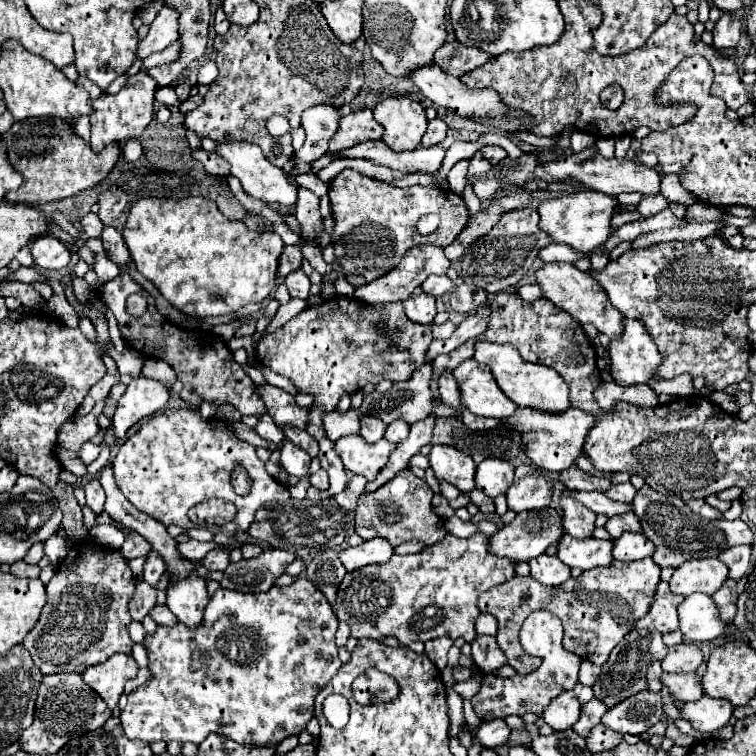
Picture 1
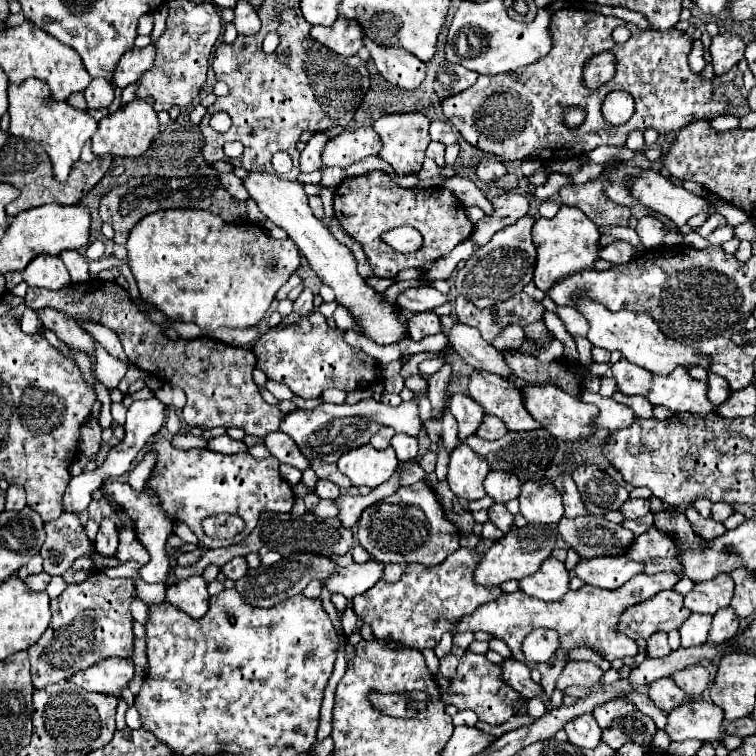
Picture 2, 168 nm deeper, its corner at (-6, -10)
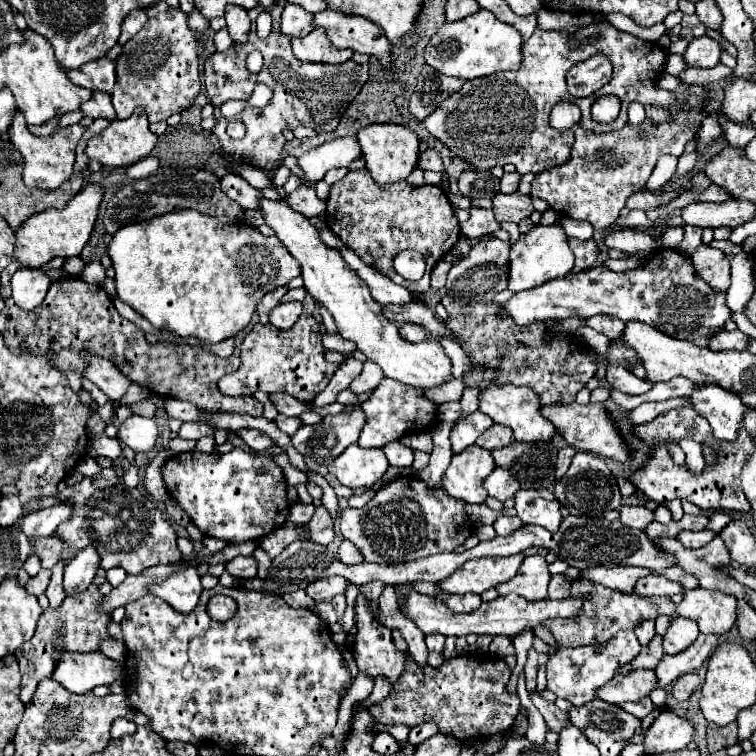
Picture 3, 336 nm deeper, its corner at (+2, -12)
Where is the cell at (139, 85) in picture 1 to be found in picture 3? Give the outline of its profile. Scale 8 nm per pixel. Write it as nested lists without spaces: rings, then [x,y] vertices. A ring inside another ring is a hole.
[[[136,108],[136,112],[130,118],[116,120],[106,130],[102,130],[98,136],[90,138],[86,144],[86,154],[88,154],[88,158],[98,160],[106,168],[126,168],[126,166],[132,166],[132,164],[144,160],[156,146],[156,140],[158,140],[156,134],[152,134],[148,130],[148,120],[146,120],[144,108]]]

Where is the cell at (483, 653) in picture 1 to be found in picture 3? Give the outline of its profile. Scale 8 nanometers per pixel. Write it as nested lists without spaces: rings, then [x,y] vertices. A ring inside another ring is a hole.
[[[532,694],[530,700],[534,702],[534,706],[538,708],[538,712],[540,712],[542,718],[546,720],[548,730],[560,734],[560,728],[566,728],[566,726],[568,726],[568,714],[566,714],[566,712],[558,710],[554,704],[546,702],[546,700],[544,700],[542,696],[538,696],[538,694]]]

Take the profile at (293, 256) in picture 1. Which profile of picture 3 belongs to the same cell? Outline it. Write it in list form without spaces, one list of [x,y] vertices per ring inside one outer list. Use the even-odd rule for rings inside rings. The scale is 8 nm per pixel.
[[[282,286],[282,288],[270,290],[270,292],[260,300],[260,304],[258,304],[256,312],[258,312],[258,314],[270,314],[270,312],[278,306],[278,302],[282,300],[282,296],[284,296],[286,292],[288,292],[288,286]]]

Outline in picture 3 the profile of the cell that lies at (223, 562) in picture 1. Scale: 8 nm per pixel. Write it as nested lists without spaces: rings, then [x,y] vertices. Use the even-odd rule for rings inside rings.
[[[238,556],[238,558],[234,558],[234,560],[230,560],[230,562],[226,564],[226,570],[228,570],[232,576],[242,578],[242,580],[246,580],[246,578],[256,578],[256,574],[258,574],[258,562],[256,562],[252,556],[248,556],[248,558]]]

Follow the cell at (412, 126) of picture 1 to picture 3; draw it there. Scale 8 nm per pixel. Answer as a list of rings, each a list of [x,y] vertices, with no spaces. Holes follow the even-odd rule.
[[[370,124],[358,132],[358,142],[362,146],[366,168],[378,186],[406,180],[408,174],[416,168],[420,142],[410,128],[404,128],[400,124]]]

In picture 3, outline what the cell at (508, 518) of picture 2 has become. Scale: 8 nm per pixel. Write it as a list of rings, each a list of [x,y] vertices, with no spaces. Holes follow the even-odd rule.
[[[500,516],[496,522],[494,522],[494,528],[496,528],[496,534],[498,536],[510,536],[516,528],[522,528],[524,522],[518,520],[518,516],[514,518],[508,518],[508,516]]]

